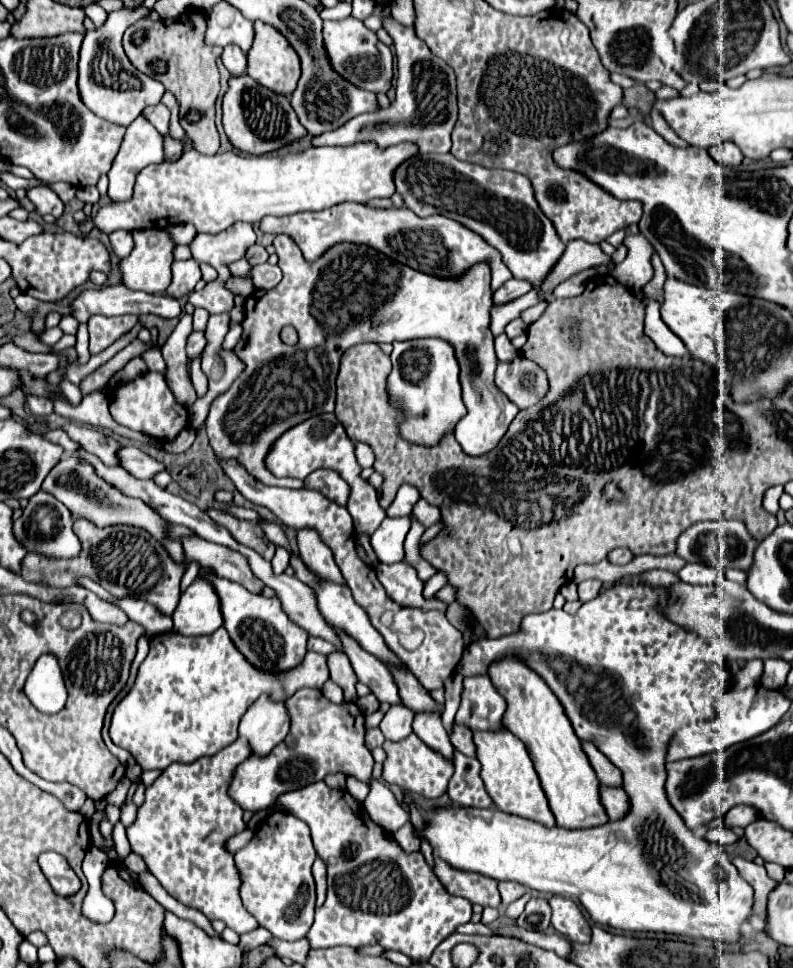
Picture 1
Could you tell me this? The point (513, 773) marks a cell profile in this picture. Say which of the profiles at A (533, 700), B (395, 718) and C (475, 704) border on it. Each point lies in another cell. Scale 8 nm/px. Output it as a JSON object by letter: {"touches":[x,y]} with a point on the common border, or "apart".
{"A":{"touches":[535,770]},"B":"apart","C":{"touches":[487,729]}}

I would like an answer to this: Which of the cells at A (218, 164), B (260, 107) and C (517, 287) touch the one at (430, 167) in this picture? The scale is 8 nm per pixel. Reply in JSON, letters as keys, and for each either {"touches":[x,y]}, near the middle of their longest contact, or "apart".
{"A":{"touches":[397,167]},"B":"apart","C":{"touches":[523,279]}}

